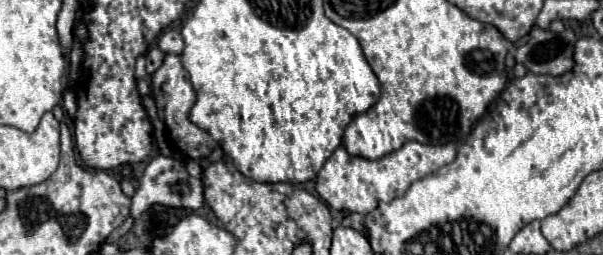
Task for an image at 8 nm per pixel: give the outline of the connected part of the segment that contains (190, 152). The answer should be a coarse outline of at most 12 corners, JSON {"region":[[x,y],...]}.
{"region":[[165,54],[151,88],[175,146],[207,158],[218,143],[189,120],[195,90]]}

